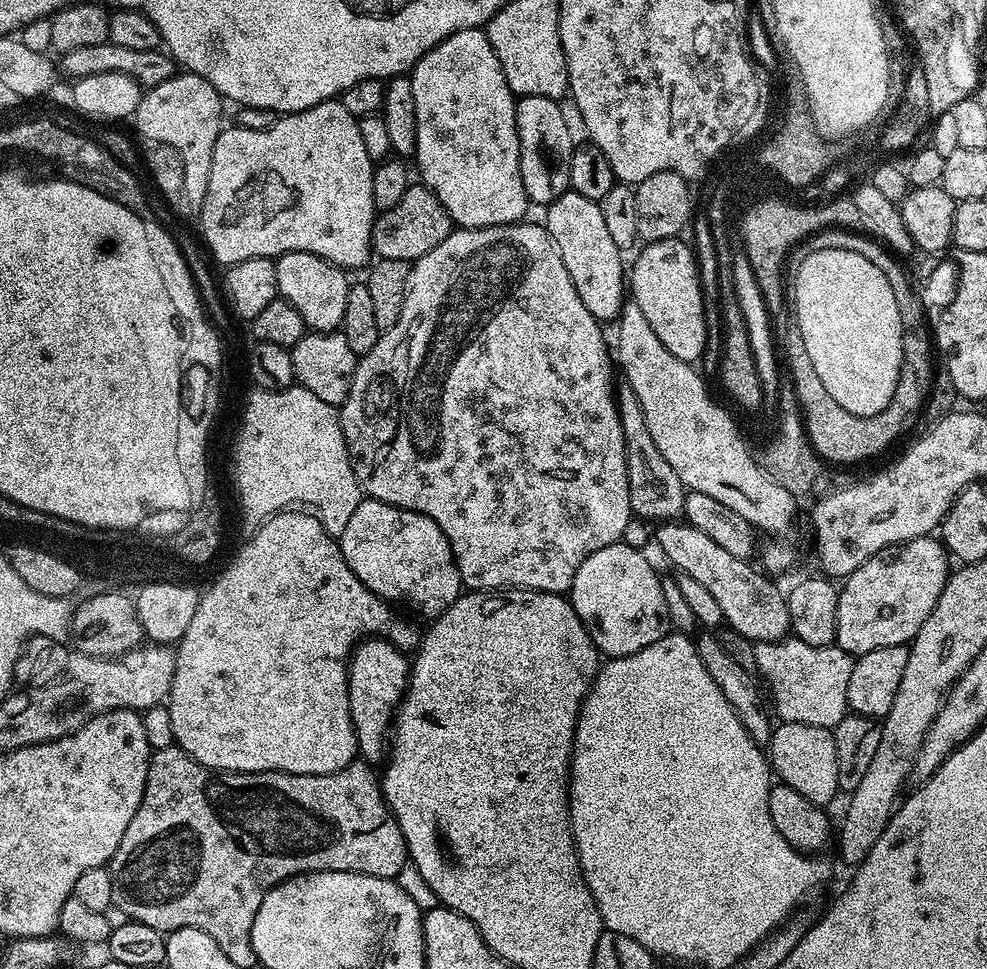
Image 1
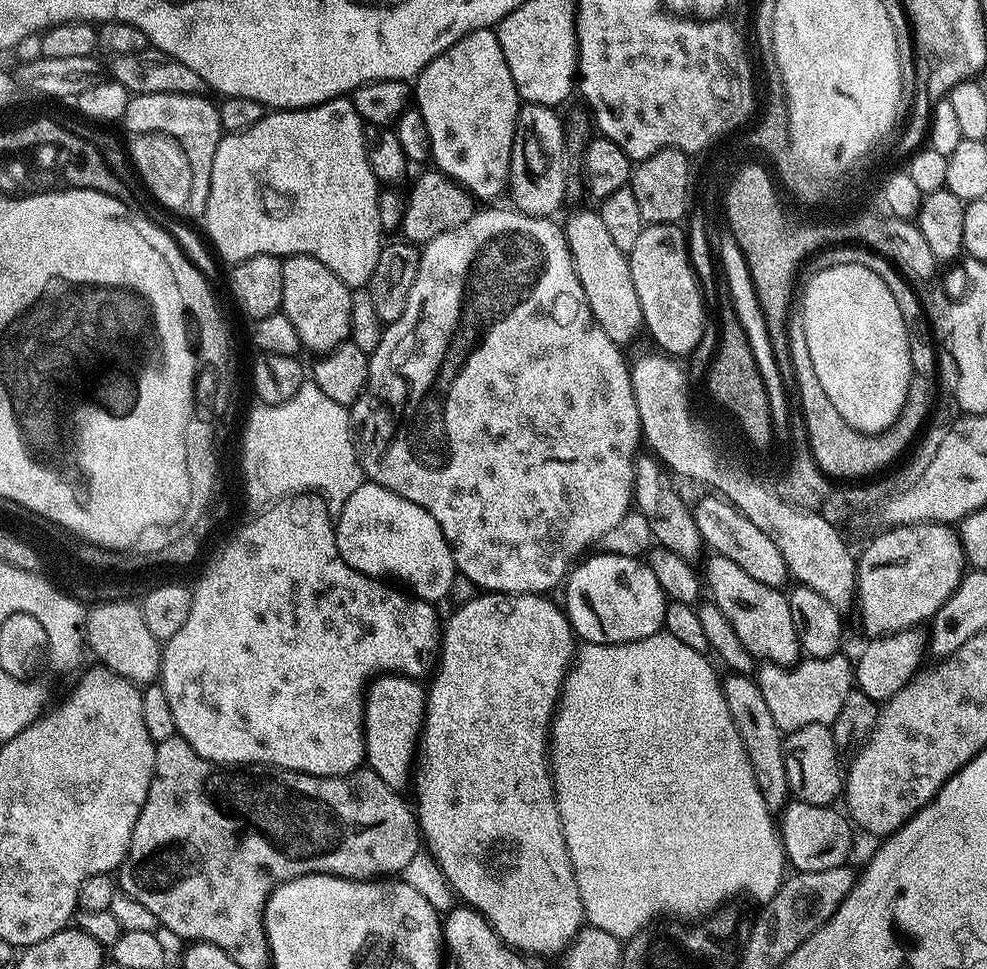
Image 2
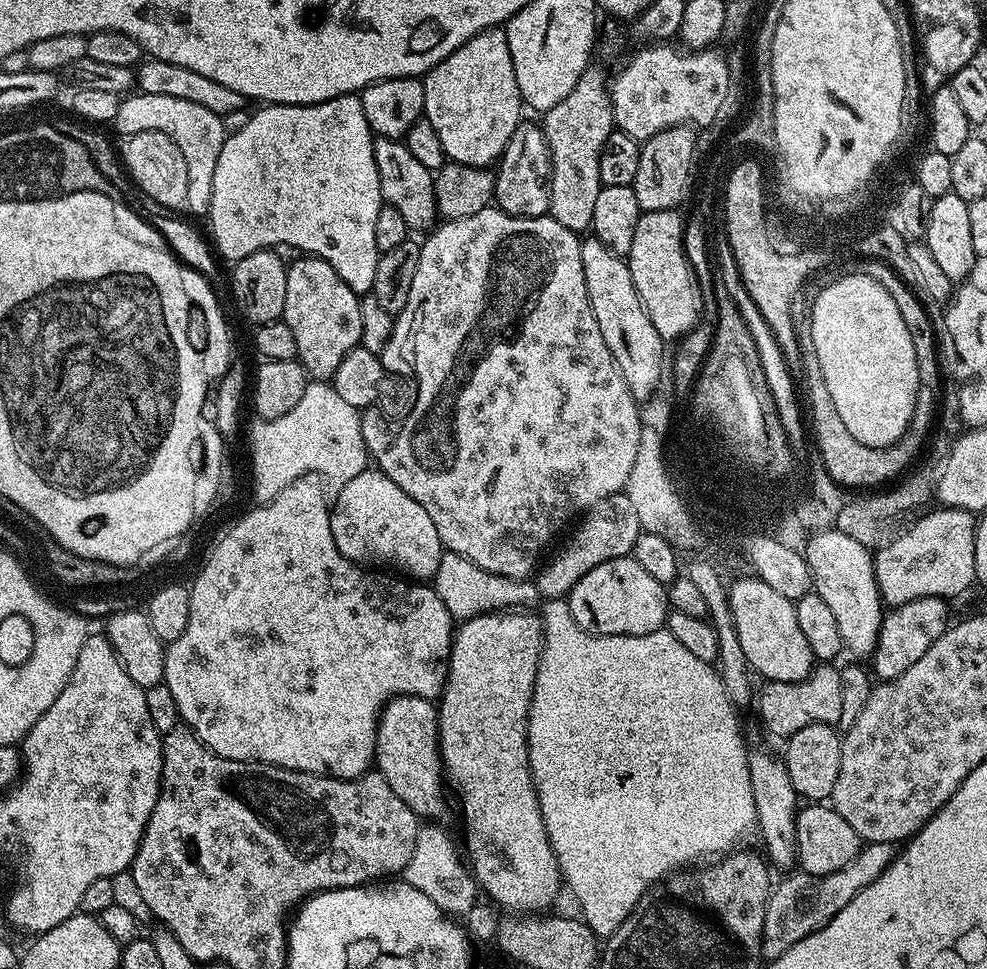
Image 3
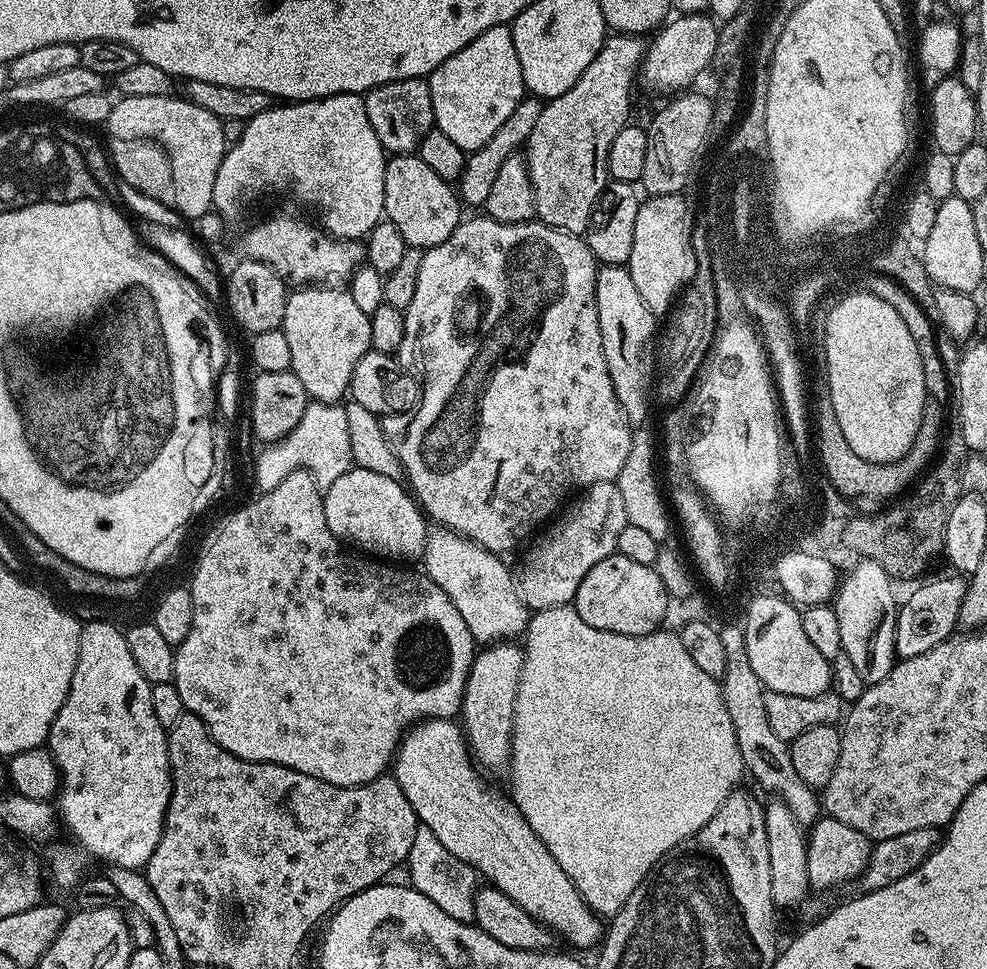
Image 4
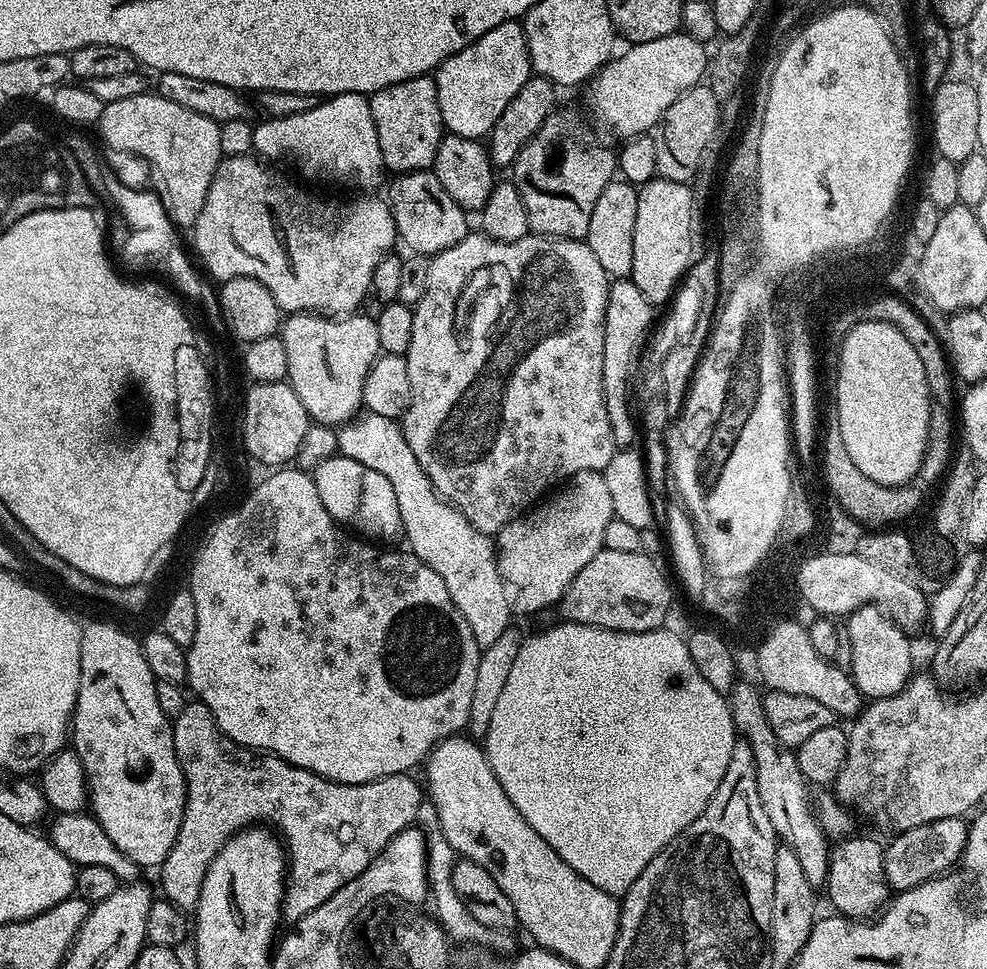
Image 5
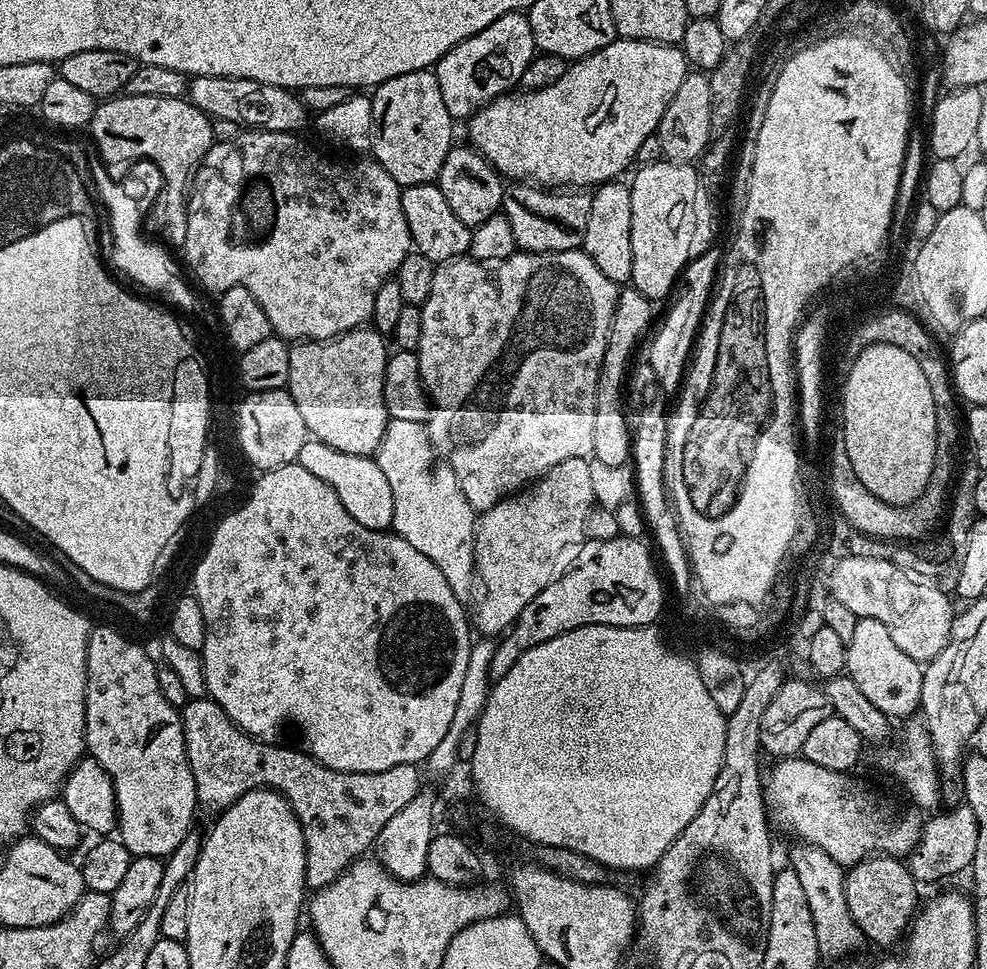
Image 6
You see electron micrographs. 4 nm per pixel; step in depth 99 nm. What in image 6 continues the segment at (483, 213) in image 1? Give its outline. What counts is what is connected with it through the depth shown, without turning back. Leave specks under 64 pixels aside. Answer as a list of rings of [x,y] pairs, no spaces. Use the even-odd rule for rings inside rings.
[[[524,12],[502,14],[502,18],[490,22],[490,26],[486,26],[486,30],[478,30],[478,34],[458,42],[458,46],[451,48],[434,66],[438,86],[442,90],[442,102],[446,102],[446,110],[450,110],[453,121],[467,121],[479,108],[487,108],[489,102],[494,98],[513,91],[519,85],[526,66],[530,66],[530,62],[537,52],[534,30],[530,30],[530,22]]]

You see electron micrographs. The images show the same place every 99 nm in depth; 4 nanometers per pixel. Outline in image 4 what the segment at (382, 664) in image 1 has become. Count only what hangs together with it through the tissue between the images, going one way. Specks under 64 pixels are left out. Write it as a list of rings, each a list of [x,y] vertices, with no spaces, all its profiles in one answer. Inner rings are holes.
[[[421,719],[413,723],[403,733],[400,746],[394,757],[394,775],[398,786],[402,786],[402,794],[406,794],[406,802],[414,810],[417,821],[423,827],[429,828],[462,862],[466,862],[481,877],[484,876],[491,887],[502,890],[530,918],[551,928],[557,937],[569,940],[576,948],[595,949],[602,940],[602,920],[597,916],[593,905],[580,893],[577,881],[568,877],[569,869],[560,864],[550,850],[530,830],[526,818],[516,809],[507,795],[499,796],[486,781],[483,780],[481,769],[474,763],[472,754],[468,750],[468,742],[464,738],[464,729],[455,719],[430,720]]]

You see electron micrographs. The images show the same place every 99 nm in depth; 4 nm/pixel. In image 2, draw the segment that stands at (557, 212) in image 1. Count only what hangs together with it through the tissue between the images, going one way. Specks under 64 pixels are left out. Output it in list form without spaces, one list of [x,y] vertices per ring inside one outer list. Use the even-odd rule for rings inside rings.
[[[580,208],[568,216],[568,221],[563,221],[564,237],[570,246],[570,254],[574,262],[574,270],[578,274],[578,282],[582,282],[582,294],[586,294],[586,302],[602,330],[610,334],[610,338],[621,346],[627,346],[632,339],[644,328],[644,315],[642,306],[638,302],[638,290],[634,290],[634,278],[630,278],[630,266],[628,257],[610,239],[606,226],[602,223],[599,211],[588,208]]]

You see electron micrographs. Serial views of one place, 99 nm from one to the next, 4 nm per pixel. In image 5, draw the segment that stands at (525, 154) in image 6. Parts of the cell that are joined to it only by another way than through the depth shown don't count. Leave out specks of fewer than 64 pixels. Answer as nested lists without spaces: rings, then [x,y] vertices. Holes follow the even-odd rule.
[[[681,30],[666,38],[654,38],[654,42],[642,42],[625,47],[625,52],[613,55],[608,63],[587,81],[588,112],[604,128],[612,128],[612,132],[621,138],[631,138],[644,133],[651,133],[663,121],[666,110],[674,103],[678,94],[686,94],[694,85],[705,79],[710,52],[701,41],[695,40],[687,32]]]

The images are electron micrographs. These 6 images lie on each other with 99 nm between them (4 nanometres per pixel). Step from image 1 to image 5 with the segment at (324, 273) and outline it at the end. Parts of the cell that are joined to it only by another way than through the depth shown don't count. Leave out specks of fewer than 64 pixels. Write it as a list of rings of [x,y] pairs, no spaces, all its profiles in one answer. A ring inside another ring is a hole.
[[[297,312],[283,321],[278,333],[282,346],[286,346],[287,383],[302,398],[302,406],[317,424],[343,426],[361,411],[366,374],[370,374],[370,366],[374,366],[381,350],[375,319],[360,315],[333,318]]]

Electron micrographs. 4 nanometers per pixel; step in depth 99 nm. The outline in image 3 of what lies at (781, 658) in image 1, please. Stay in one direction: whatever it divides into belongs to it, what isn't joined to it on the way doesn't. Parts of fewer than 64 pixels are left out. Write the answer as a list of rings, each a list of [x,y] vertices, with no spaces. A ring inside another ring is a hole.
[[[824,662],[813,667],[805,680],[796,682],[767,681],[759,685],[754,708],[760,711],[760,720],[772,736],[787,738],[798,734],[811,724],[839,725],[842,718],[842,678],[841,669]],[[835,667],[835,668],[832,668]]]

